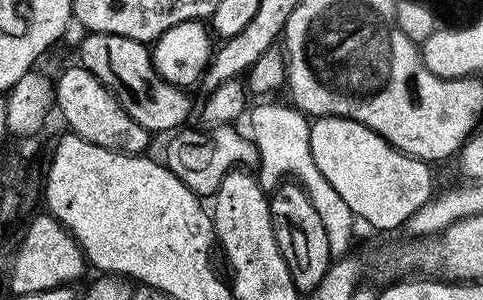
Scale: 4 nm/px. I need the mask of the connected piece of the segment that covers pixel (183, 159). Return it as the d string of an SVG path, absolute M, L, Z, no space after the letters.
M192 125L177 130L168 143L166 165L185 183L186 186L201 197L215 196L216 190L230 172L240 169L252 169L260 162L256 146L247 134L239 135L232 125L223 127L204 127L195 131Z

